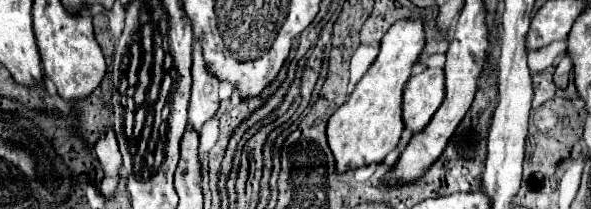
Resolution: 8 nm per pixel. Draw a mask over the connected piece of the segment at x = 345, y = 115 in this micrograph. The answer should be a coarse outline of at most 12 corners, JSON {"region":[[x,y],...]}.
{"region":[[397,21],[329,117],[335,171],[381,163],[403,131],[401,93],[423,23]]}

